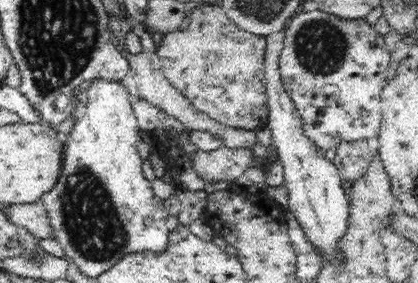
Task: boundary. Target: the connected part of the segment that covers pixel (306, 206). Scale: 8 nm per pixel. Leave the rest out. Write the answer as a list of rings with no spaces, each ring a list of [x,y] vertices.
[[[285,27],[265,36],[264,87],[270,118],[267,129],[271,131],[278,160],[283,167],[283,182],[289,195],[288,208],[303,225],[310,242],[323,248],[329,260],[334,254],[335,240],[343,234],[347,224],[348,187],[334,161],[329,160],[322,147],[306,134],[301,113],[283,82],[280,57],[285,46],[284,30]]]

